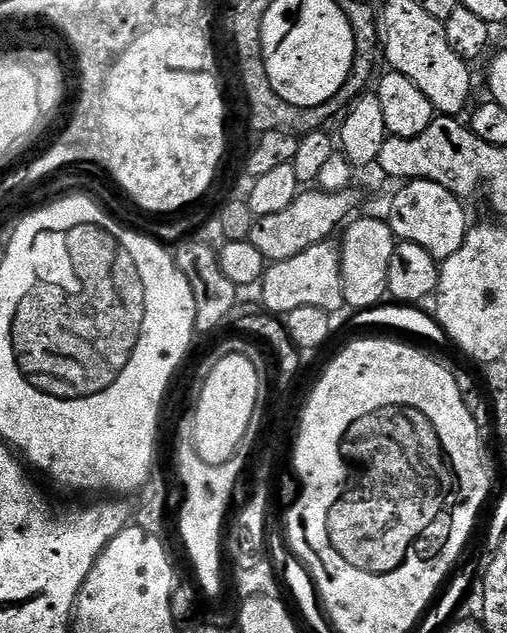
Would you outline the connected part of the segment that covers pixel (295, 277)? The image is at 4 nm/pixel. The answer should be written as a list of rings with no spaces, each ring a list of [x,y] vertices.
[[[327,239],[311,246],[311,250],[303,250],[303,254],[295,254],[295,258],[287,258],[278,264],[270,263],[259,281],[260,288],[266,313],[283,318],[291,310],[315,306],[324,312],[336,314],[340,308],[346,307],[338,245],[332,239]]]

